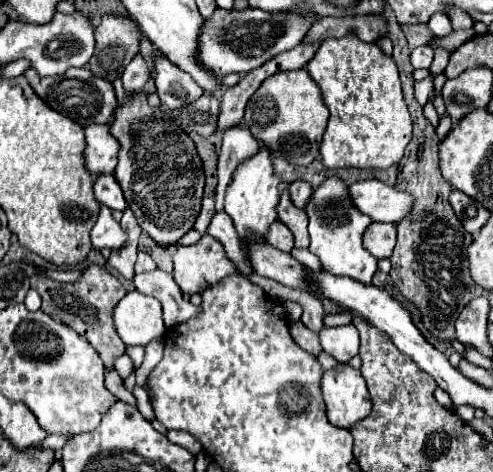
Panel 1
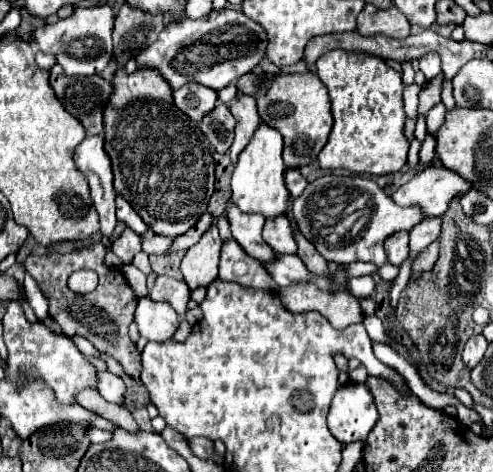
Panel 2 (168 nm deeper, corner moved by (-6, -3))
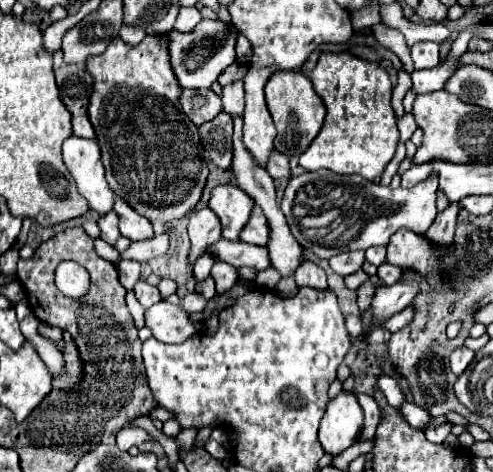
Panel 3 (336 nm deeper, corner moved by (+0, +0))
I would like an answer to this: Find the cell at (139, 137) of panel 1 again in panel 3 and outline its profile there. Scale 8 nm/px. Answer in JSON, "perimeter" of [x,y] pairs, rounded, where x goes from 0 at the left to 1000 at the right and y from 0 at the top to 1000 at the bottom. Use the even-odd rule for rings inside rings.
{"perimeter":[[[296,74],[272,100],[256,95],[243,78],[231,78],[207,117],[174,125],[174,146],[191,167],[178,244],[207,316],[207,345],[215,354],[215,383],[223,400],[235,413],[252,417],[272,447],[304,468],[325,464],[333,472],[345,472],[373,460],[398,439],[410,417],[422,350],[414,337],[402,269],[381,252],[381,244],[373,244],[365,222],[369,180],[361,176],[345,138],[341,74]]]}

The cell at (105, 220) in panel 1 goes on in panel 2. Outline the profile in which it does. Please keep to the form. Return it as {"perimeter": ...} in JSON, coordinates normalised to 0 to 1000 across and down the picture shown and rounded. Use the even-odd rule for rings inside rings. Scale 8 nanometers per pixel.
{"perimeter":[[[178,288],[150,318],[150,343],[158,360],[178,377],[187,428],[203,453],[203,496],[227,500],[235,483],[231,419],[235,403],[227,398],[227,343],[211,318],[211,288]]]}

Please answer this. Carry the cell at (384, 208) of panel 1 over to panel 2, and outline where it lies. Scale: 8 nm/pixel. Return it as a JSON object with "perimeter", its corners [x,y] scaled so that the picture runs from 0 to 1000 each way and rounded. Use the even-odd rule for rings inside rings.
{"perimeter":[[[901,352],[864,356],[832,386],[795,407],[795,424],[807,436],[848,436],[868,462],[905,449],[913,419],[949,407],[957,394],[937,373],[905,360]]]}

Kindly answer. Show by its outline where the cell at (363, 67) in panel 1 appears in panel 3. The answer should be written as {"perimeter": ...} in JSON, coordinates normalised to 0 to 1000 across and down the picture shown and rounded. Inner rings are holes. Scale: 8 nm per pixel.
{"perimeter":[[[653,112],[645,138],[637,150],[629,150],[629,172],[637,180],[637,193],[649,201],[649,210],[661,222],[661,256],[641,286],[641,294],[629,303],[629,311],[609,328],[609,354],[621,362],[645,362],[645,358],[669,358],[690,371],[738,371],[738,379],[755,383],[759,375],[771,375],[783,358],[783,350],[795,341],[803,311],[807,311],[807,269],[803,248],[791,227],[795,206],[795,176],[767,133],[738,129],[730,121],[718,121],[710,112]]]}

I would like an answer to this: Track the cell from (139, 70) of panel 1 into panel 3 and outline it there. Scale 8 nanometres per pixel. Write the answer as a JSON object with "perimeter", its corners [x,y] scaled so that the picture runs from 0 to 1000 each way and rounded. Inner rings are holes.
{"perimeter":[[[406,44],[389,70],[345,66],[345,125],[365,180],[373,189],[426,189],[442,159],[479,129],[475,95],[483,74],[479,57],[458,57],[446,44]]]}

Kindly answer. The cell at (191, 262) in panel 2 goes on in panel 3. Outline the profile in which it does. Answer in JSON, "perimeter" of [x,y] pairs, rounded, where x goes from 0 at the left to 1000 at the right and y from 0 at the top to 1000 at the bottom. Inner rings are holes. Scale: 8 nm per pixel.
{"perimeter":[[[426,439],[406,443],[385,460],[381,498],[389,511],[385,553],[398,553],[414,536],[414,523],[422,523],[422,515],[434,515],[438,506],[450,502],[446,498],[446,464],[438,460],[434,447],[426,447]]]}

